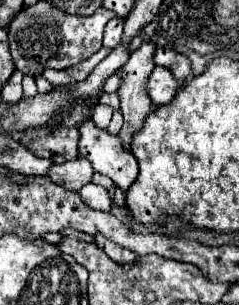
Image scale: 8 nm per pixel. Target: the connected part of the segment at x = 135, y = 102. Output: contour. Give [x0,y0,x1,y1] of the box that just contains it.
[118,42,156,148]

